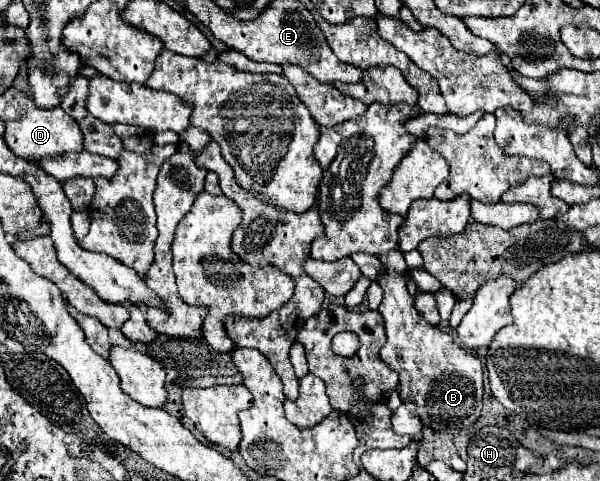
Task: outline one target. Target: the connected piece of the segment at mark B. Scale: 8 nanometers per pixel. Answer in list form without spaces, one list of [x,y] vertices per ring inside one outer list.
[[[398,247],[392,249],[392,253],[378,255],[378,259],[382,261],[378,285],[384,289],[384,299],[378,311],[388,335],[380,357],[400,375],[400,399],[404,403],[414,401],[424,427],[430,427],[432,431],[462,429],[474,423],[482,409],[480,359],[472,351],[460,347],[450,333],[426,323],[426,319],[416,311],[414,297],[418,295],[418,285],[408,277],[408,265]]]

